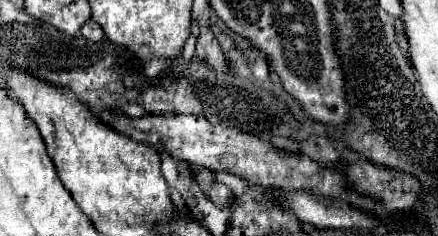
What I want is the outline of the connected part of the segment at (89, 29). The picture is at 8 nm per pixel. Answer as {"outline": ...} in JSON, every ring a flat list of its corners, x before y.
{"outline":[[88,19,86,23,84,23,84,27,80,29,80,33,86,37,86,39,90,39,90,41,94,41,94,43,98,43,102,37,104,37,104,31,102,31,102,27,94,21,94,19]]}

